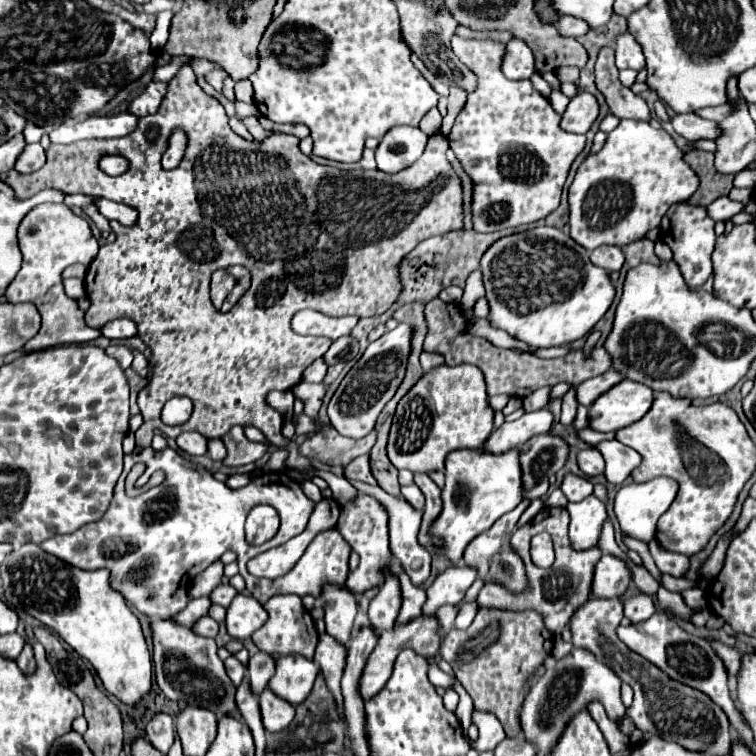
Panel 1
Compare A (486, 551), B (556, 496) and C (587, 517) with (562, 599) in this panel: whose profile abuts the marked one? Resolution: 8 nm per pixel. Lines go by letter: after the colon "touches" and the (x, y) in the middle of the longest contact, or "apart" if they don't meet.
A: touches (521, 560)
B: touches (555, 506)
C: touches (569, 535)

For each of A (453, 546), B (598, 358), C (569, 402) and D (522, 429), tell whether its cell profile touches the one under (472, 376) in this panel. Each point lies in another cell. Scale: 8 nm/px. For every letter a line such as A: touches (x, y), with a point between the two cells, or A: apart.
A: touches (457, 449)
B: touches (469, 364)
C: apart
D: touches (486, 438)

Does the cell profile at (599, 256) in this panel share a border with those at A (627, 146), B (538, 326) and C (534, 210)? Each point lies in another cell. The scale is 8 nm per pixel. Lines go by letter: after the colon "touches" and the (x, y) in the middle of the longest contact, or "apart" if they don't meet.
A: touches (606, 244)
B: touches (595, 265)
C: apart

